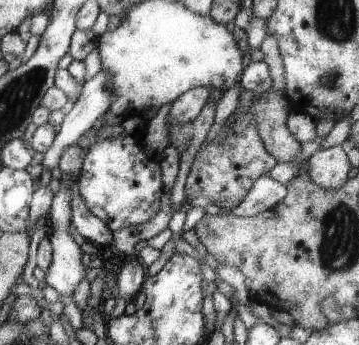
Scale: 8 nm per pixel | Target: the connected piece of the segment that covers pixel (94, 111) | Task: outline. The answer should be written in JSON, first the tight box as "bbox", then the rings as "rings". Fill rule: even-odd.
{"bbox":[43,71,112,173],"rings":[[[99,71],[82,86],[77,102],[67,110],[61,129],[55,135],[52,147],[44,152],[43,168],[57,173],[58,162],[64,148],[77,144],[79,138],[91,129],[96,120],[108,109],[112,92],[106,73]]]}

